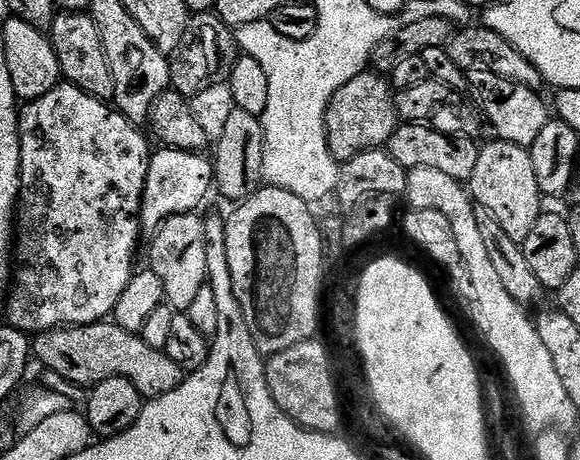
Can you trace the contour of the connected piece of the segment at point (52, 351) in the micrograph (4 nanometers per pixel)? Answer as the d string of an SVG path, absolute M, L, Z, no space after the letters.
M112 320L93 322L87 326L68 326L61 330L45 330L43 334L33 339L32 354L37 361L39 358L43 362L41 365L45 369L56 372L72 385L92 388L112 376L120 376L132 380L132 384L136 384L136 388L146 400L172 392L172 388L179 386L184 377L184 371L180 368L180 364L176 364L176 360L172 360L172 356L152 348L137 334L124 332L124 328L120 328Z

